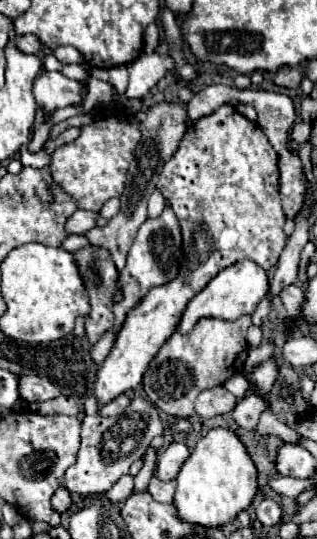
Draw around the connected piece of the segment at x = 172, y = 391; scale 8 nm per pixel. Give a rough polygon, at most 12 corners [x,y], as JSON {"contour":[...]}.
{"contour":[[251,316],[173,332],[143,374],[155,408],[191,418],[241,374]]}

